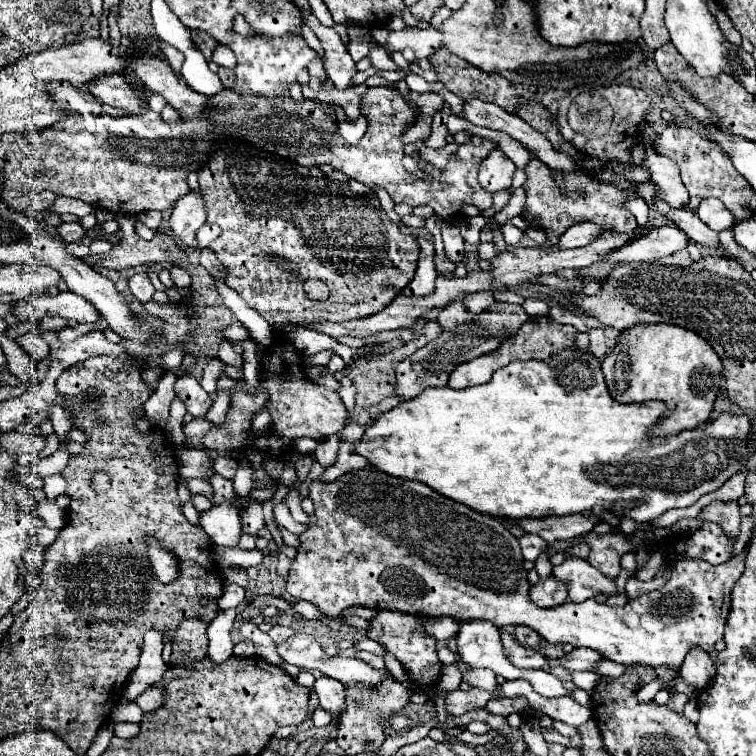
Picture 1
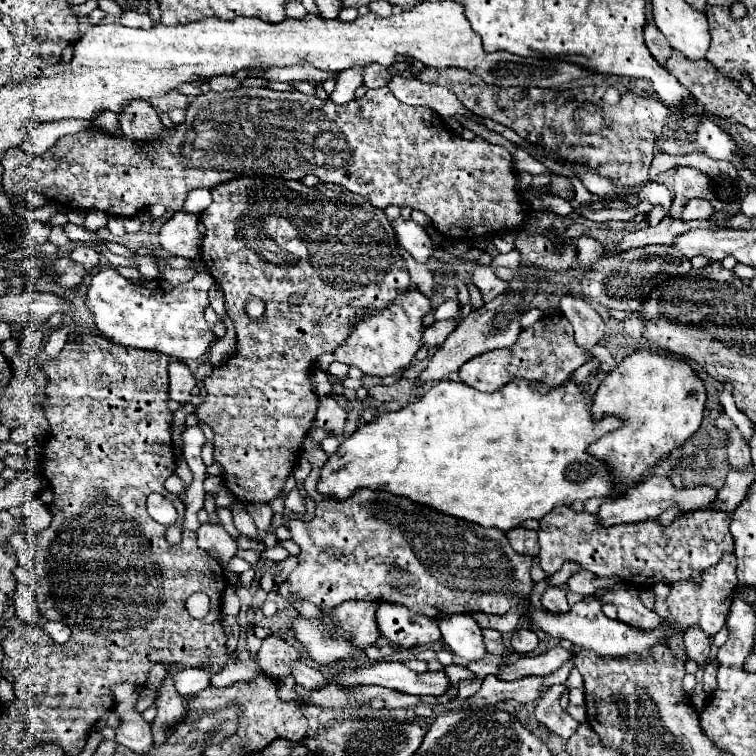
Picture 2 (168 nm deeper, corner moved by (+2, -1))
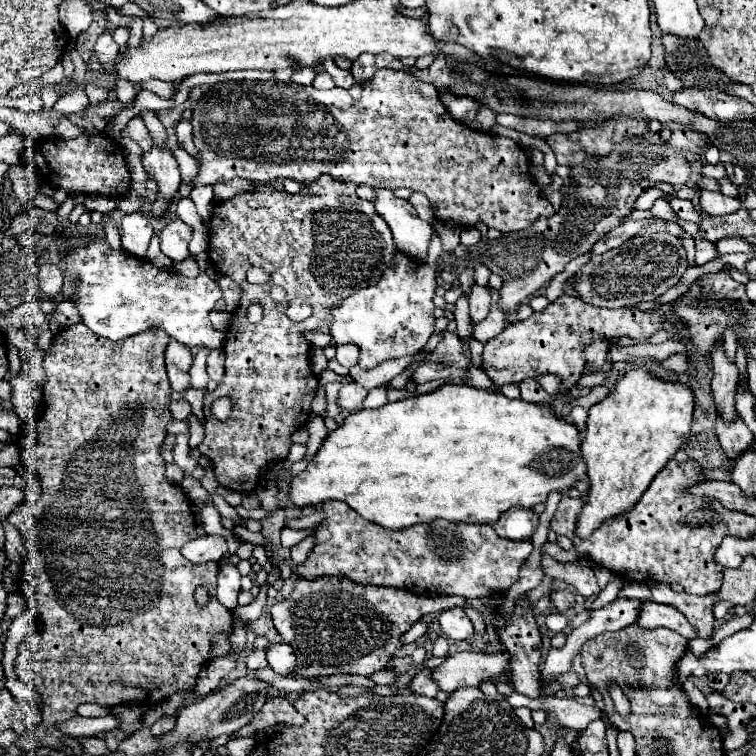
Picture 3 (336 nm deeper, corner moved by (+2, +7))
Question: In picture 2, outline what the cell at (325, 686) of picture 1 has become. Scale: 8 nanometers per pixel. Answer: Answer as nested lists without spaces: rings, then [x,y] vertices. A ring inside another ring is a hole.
[[[292,662],[290,664],[290,672],[292,672],[296,684],[300,684],[304,688],[316,688],[316,686],[326,682],[326,678],[318,670],[306,666],[304,662]]]

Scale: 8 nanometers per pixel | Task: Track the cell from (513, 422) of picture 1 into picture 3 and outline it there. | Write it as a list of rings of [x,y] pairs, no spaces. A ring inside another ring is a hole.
[[[442,384],[440,388],[398,400],[398,402],[388,402],[376,410],[360,410],[350,414],[342,426],[338,426],[334,432],[330,432],[318,450],[318,454],[308,462],[308,468],[292,478],[290,484],[290,500],[294,506],[308,506],[308,504],[322,504],[324,500],[342,500],[350,508],[354,508],[362,518],[376,522],[388,530],[400,530],[414,526],[418,522],[432,522],[434,518],[446,518],[450,522],[476,522],[476,524],[494,524],[502,512],[506,512],[512,506],[522,506],[522,508],[532,508],[534,504],[546,502],[548,494],[552,490],[566,492],[576,486],[576,482],[586,474],[586,462],[580,454],[580,432],[574,422],[558,416],[552,406],[548,404],[538,404],[538,402],[526,402],[522,398],[506,398],[500,392],[484,390],[484,388],[474,388],[468,384]]]

